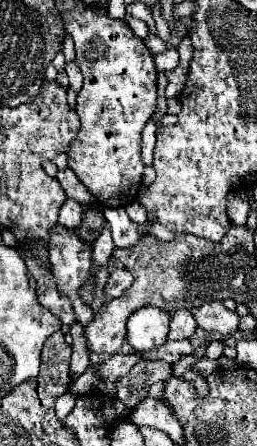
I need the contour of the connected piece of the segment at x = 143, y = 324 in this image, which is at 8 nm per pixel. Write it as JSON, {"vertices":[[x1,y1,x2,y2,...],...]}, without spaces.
{"vertices":[[143,307,129,317,127,341,135,351,149,351,167,341,171,315,159,307]]}

